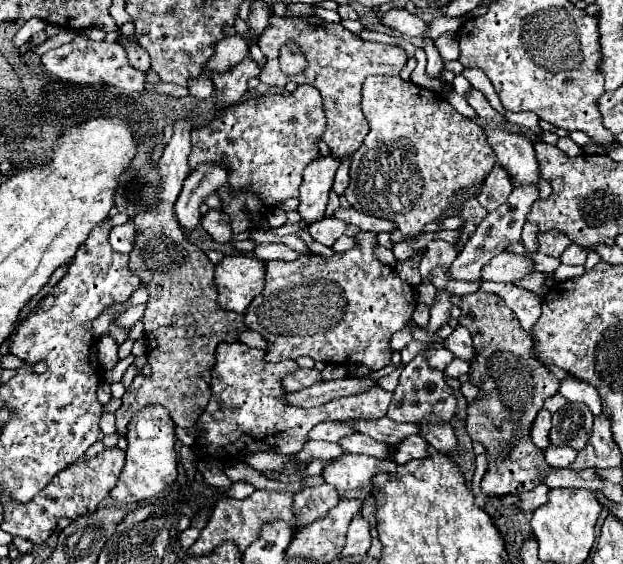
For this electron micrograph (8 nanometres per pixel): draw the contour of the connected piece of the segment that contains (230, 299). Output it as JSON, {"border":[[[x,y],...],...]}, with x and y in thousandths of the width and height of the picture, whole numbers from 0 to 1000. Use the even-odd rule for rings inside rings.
{"border":[[[364,452],[345,470],[348,537],[377,555],[390,555],[396,541],[422,516],[425,473],[400,452]]]}

